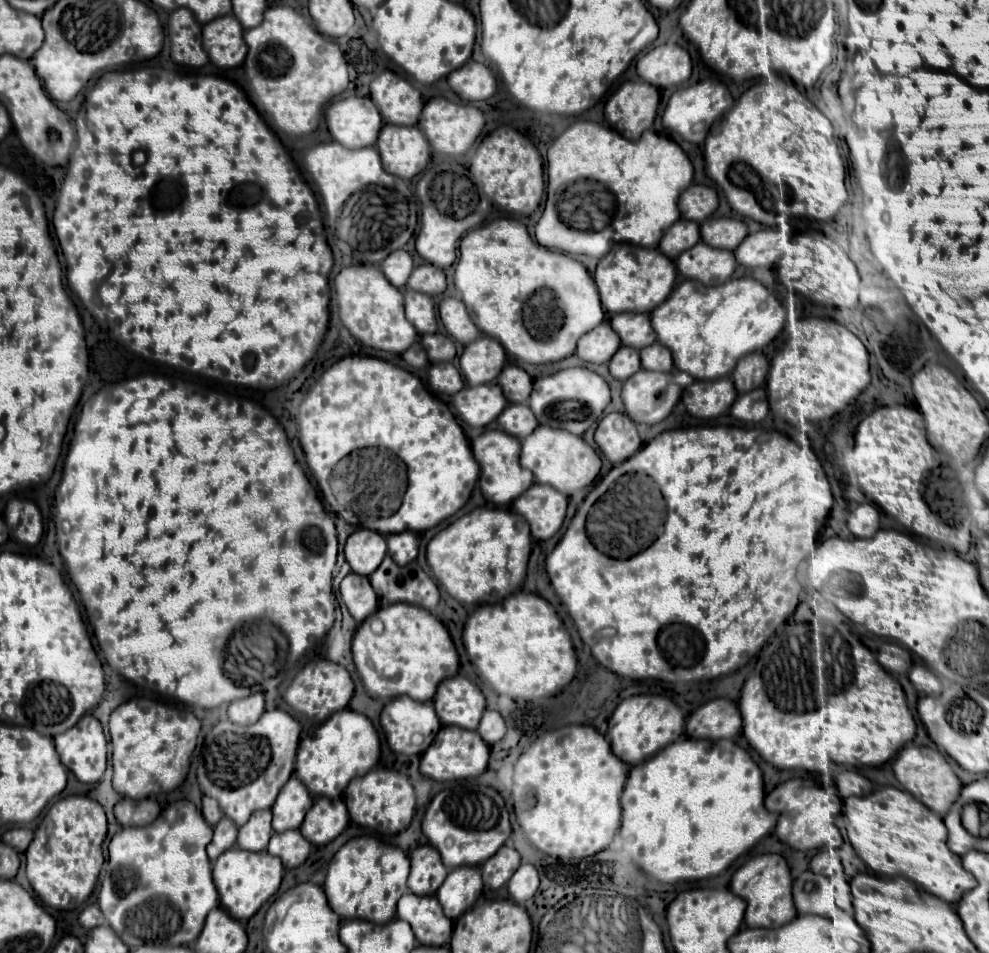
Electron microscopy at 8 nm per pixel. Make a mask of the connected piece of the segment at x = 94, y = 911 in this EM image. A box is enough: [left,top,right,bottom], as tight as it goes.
[78,904,106,930]

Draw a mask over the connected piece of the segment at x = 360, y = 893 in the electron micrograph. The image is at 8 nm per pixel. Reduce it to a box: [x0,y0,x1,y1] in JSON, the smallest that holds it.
[324,836,408,924]

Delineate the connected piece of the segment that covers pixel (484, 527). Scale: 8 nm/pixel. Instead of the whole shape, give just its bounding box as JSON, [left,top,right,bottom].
[426,506,532,604]

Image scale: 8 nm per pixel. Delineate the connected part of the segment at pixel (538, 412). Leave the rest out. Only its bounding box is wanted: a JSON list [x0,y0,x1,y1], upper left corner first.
[528,368,610,436]

